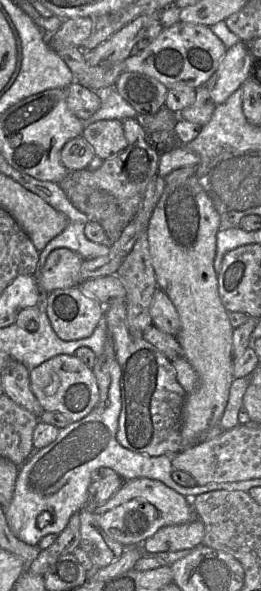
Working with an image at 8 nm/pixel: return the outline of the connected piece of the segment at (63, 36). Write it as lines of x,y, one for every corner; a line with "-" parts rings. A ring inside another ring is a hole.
91,17
64,20
59,30
48,41
48,44
57,53
68,46
82,47
91,35
93,24
94,18

